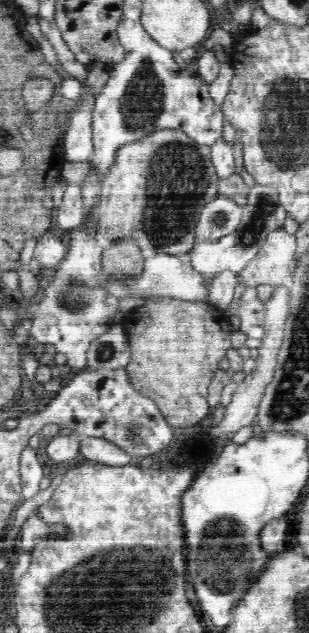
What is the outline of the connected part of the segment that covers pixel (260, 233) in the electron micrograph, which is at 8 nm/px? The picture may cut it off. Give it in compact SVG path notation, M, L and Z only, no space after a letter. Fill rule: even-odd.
M256 184L248 193L248 200L243 205L243 217L241 225L236 232L222 236L220 239L211 242L201 242L192 246L191 252L186 256L191 262L191 269L196 270L204 276L206 282L211 283L215 274L229 270L233 273L241 272L265 245L267 235L279 228L283 228L287 212L283 209L275 188L268 185Z

